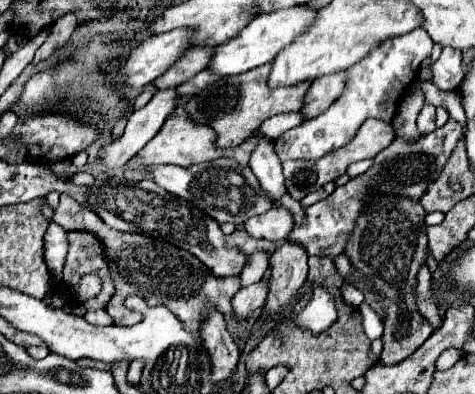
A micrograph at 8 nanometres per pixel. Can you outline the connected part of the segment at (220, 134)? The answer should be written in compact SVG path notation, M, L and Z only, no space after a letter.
M263 64L249 72L223 78L217 84L205 88L205 92L199 92L197 96L189 98L189 102L185 104L189 118L195 122L209 124L217 132L217 146L229 148L229 146L239 146L245 138L255 134L263 120L285 112L299 112L303 108L303 98L311 86L311 80L293 86L269 88L267 84L269 72L271 72L271 64Z

